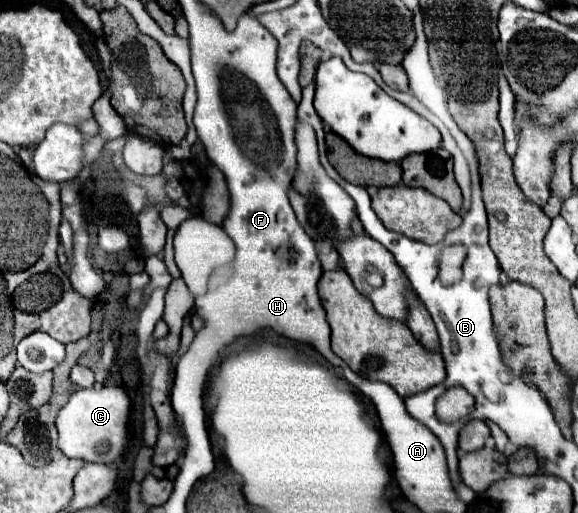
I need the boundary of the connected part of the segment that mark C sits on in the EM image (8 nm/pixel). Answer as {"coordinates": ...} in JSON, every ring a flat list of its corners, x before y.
{"coordinates":[[118,385,78,389,70,395,70,401,60,409,56,417,56,427,60,433,58,449,68,457,78,457,90,463,114,463,128,441,128,413,130,399,126,391]]}

